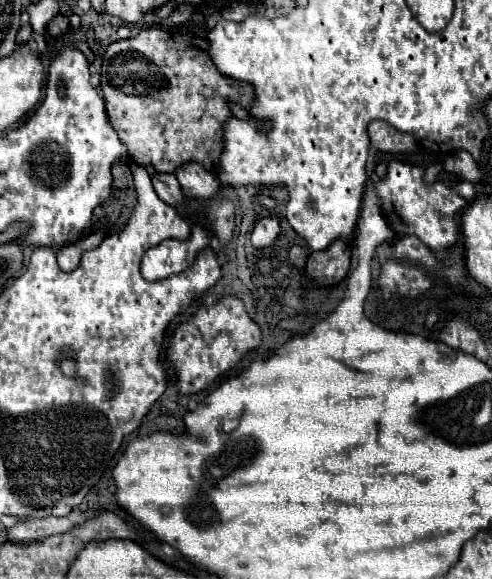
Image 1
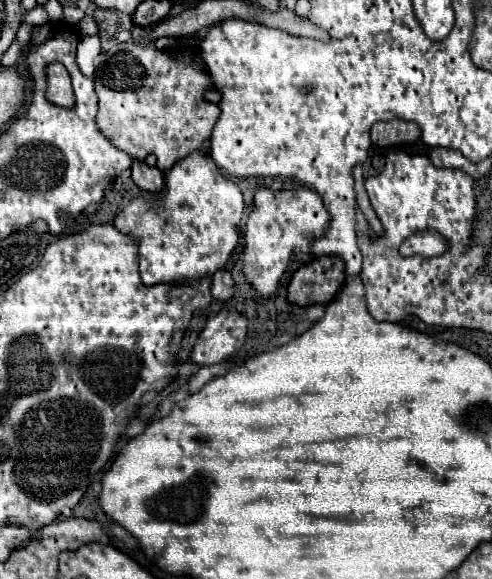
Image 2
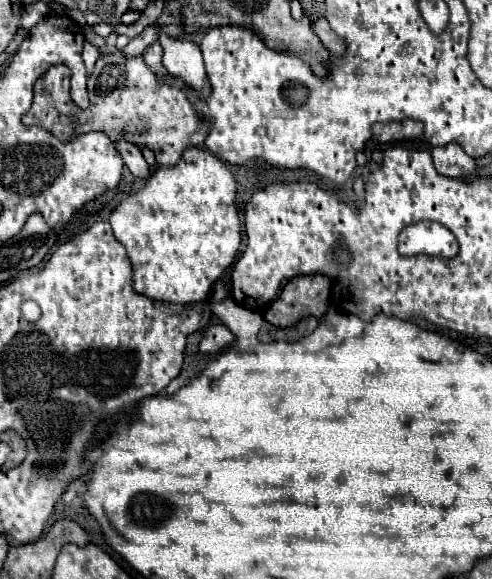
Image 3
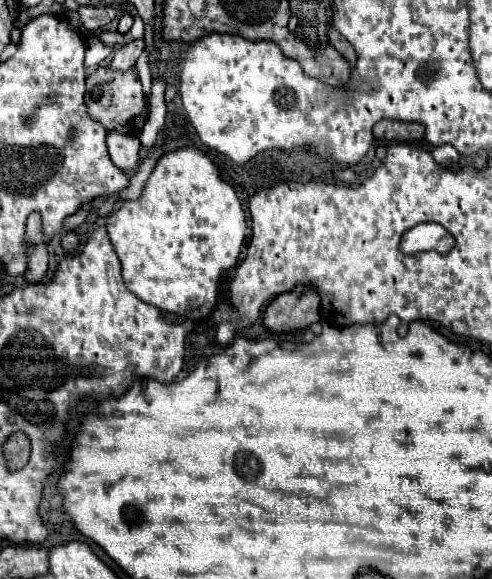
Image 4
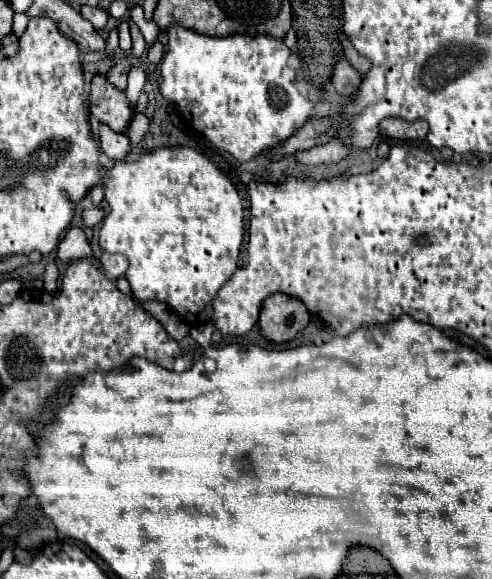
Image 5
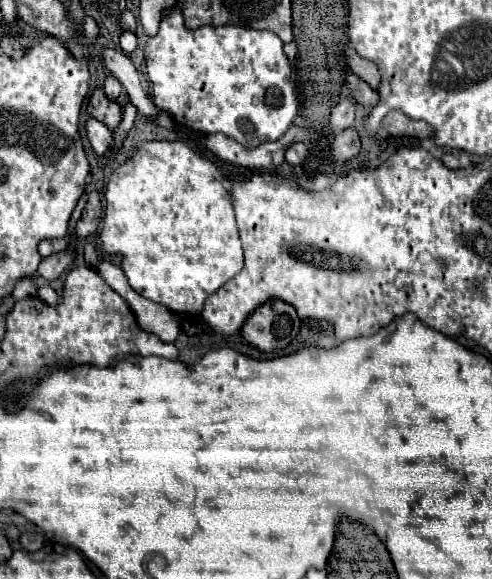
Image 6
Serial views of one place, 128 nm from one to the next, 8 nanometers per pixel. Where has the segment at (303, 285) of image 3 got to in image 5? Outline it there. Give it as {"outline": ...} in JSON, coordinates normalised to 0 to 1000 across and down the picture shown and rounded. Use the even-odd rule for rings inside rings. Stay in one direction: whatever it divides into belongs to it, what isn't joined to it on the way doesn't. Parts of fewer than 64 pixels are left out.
{"outline":[[[553,508],[537,518],[524,563],[545,591],[573,594],[593,587],[630,556],[630,539],[618,525],[581,508]]]}

